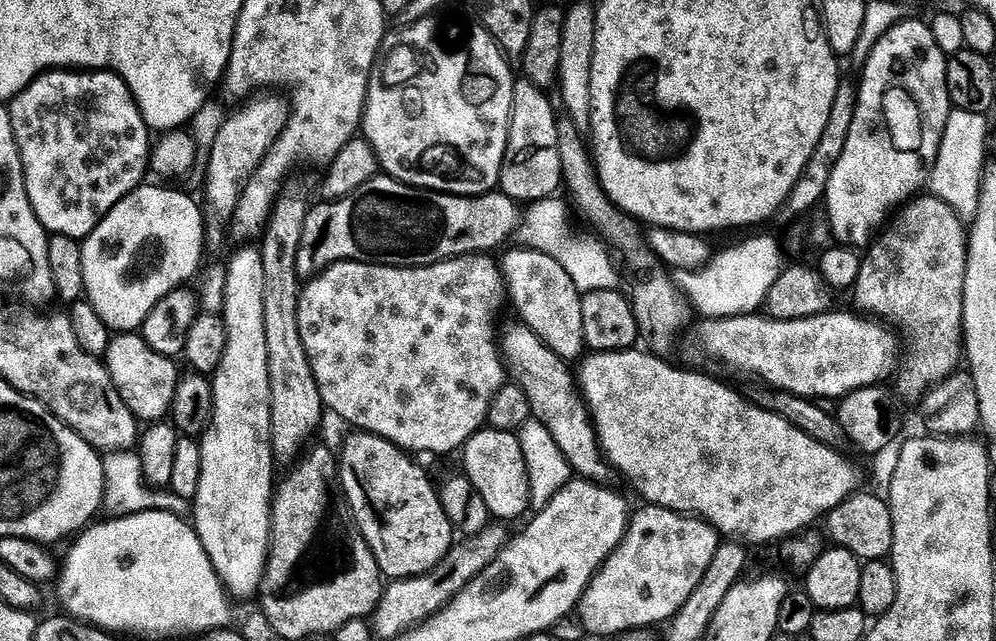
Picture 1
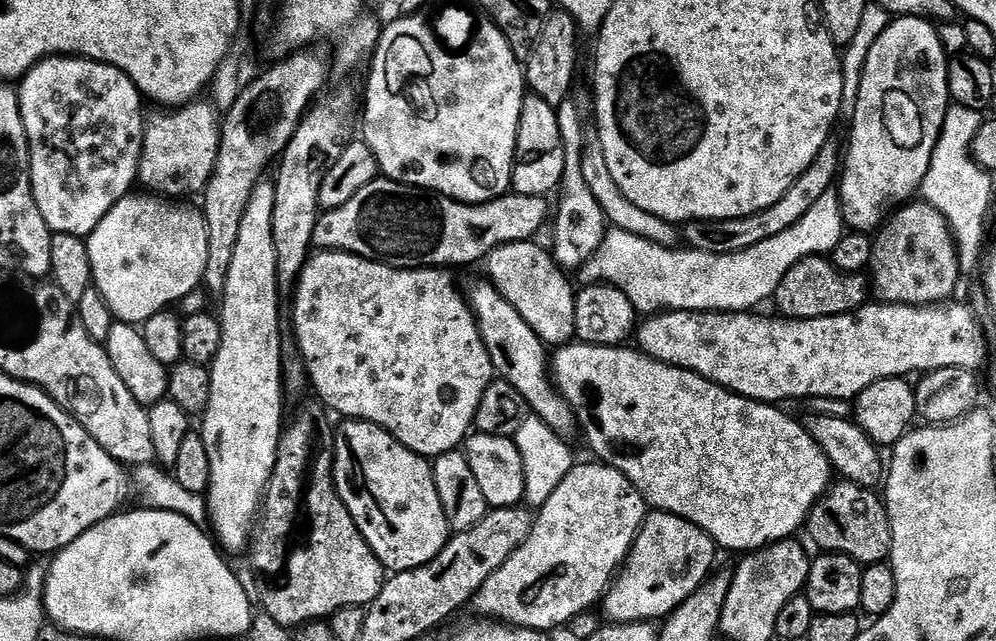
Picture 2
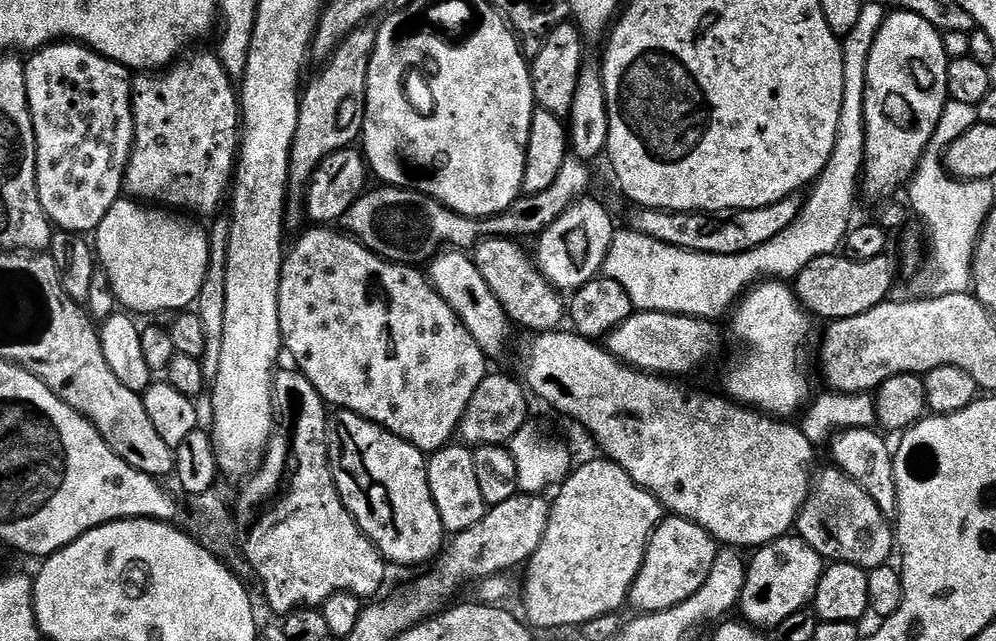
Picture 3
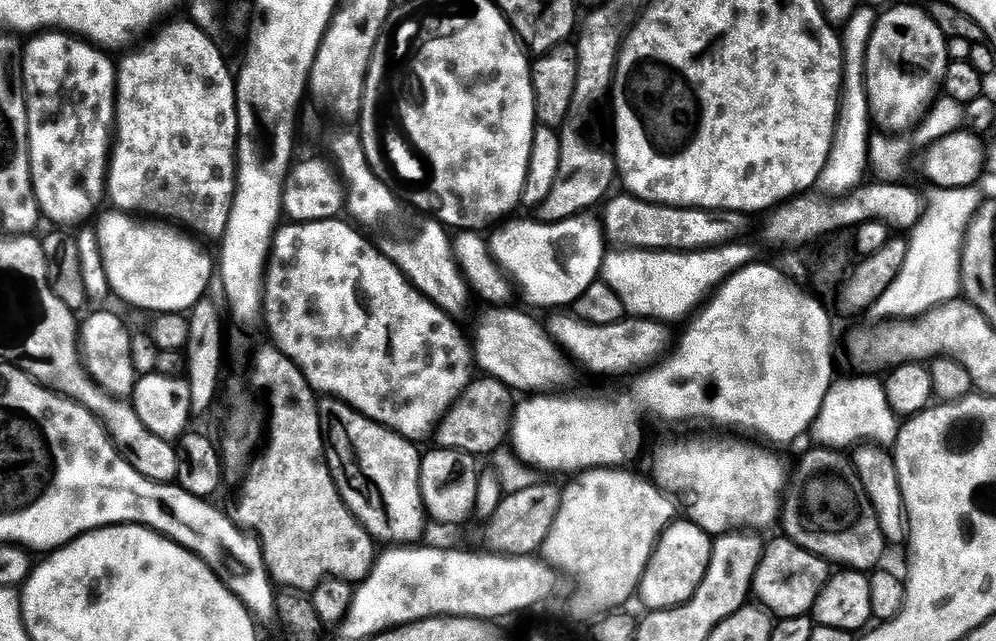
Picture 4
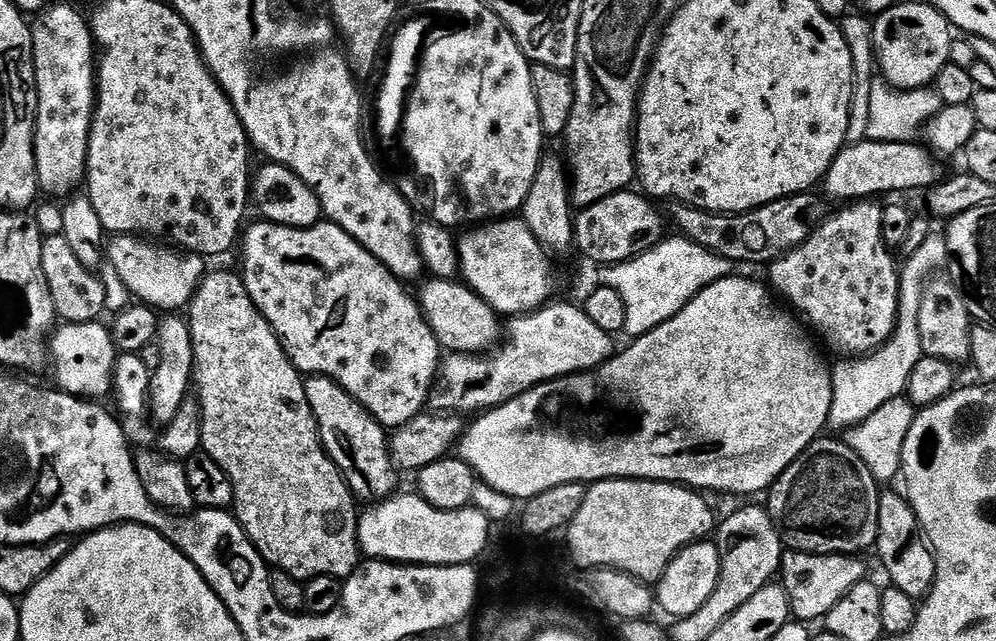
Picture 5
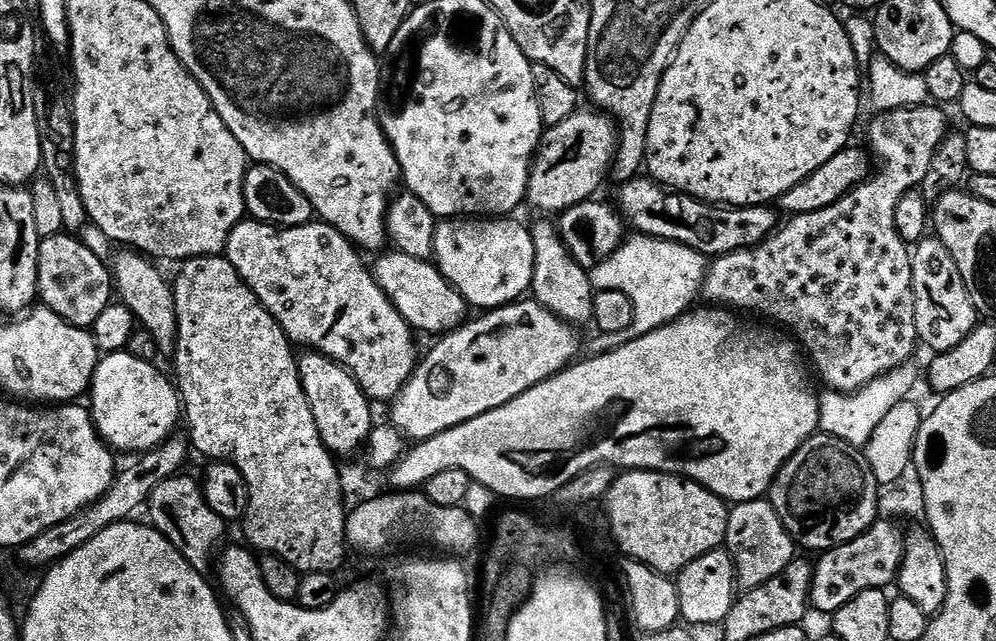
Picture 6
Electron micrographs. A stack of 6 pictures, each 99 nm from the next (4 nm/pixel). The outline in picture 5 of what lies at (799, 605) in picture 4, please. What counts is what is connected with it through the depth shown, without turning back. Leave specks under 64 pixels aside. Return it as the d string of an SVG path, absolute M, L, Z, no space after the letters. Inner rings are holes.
M789 551L780 565L778 576L792 603L793 617L800 622L813 622L812 620L816 620L816 622L823 621L824 616L838 604L848 591L854 586L861 584L869 575L867 566L860 560L863 559L856 554L816 556L812 552Z

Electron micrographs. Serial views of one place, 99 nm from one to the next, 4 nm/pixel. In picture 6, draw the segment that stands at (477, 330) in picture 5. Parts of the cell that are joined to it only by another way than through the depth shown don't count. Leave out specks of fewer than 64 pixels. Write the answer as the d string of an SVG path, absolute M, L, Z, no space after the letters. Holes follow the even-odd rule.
M395 250L385 251L377 255L375 260L374 275L378 286L382 286L390 302L394 302L398 314L402 314L402 318L406 318L408 325L417 333L447 334L465 323L470 312L468 304L432 260L410 258L410 254Z

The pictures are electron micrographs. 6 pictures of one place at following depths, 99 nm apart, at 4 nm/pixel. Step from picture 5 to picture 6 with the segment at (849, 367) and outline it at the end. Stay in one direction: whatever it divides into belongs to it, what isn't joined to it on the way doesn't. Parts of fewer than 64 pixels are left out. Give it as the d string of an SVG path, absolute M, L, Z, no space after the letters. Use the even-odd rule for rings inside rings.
M909 362L890 370L885 376L880 376L870 382L865 388L856 392L825 391L820 396L820 427L819 431L825 436L833 436L850 446L863 449L870 442L874 430L882 423L882 418L898 406L898 402L909 399L913 395L912 387L916 384L915 363Z

